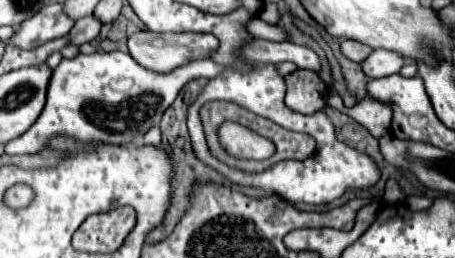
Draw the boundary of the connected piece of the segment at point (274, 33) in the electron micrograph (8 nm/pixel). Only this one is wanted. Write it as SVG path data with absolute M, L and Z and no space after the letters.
M251 17L251 21L247 23L247 31L253 33L253 37L271 39L271 41L283 41L287 37L279 27L273 27L273 25L261 21L259 17Z

